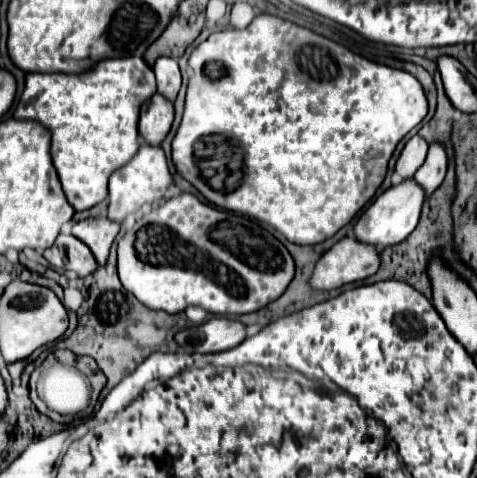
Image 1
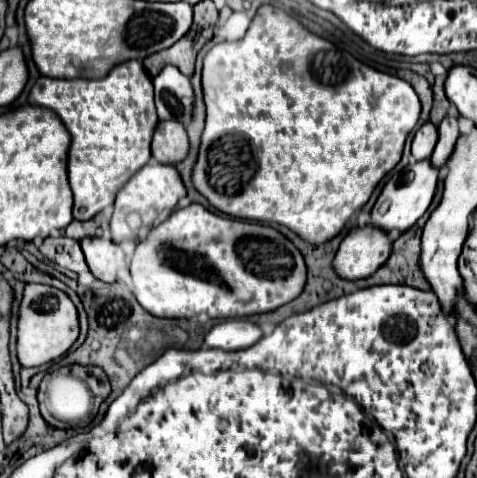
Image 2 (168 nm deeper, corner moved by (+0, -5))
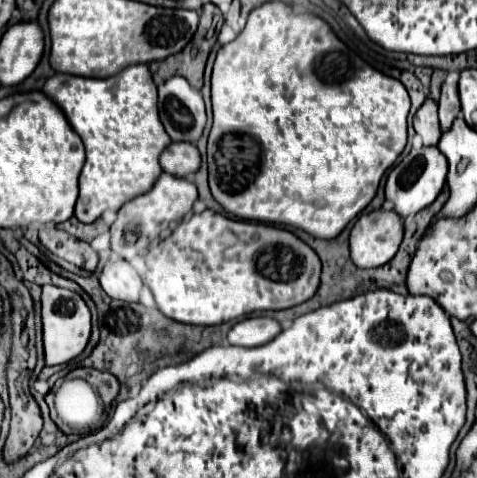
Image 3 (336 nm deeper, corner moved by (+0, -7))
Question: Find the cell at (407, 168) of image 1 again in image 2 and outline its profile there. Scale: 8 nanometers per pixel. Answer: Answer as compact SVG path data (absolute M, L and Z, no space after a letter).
M427 121L417 129L413 137L413 159L415 161L429 159L435 149L435 143L437 143L437 127L431 121Z

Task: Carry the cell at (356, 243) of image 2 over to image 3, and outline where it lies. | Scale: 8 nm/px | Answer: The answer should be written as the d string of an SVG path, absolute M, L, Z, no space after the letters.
M377 209L361 215L349 235L353 265L375 269L389 263L403 239L401 227L401 217L393 209Z

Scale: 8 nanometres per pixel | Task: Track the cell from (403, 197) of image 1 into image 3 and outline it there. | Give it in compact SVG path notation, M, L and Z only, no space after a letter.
M437 147L413 149L387 175L385 199L395 203L393 209L401 217L415 215L415 213L419 213L421 209L429 207L435 201L435 197L439 195L441 187L445 185L445 175L447 175L447 159L445 159L445 155L441 155L441 151Z

